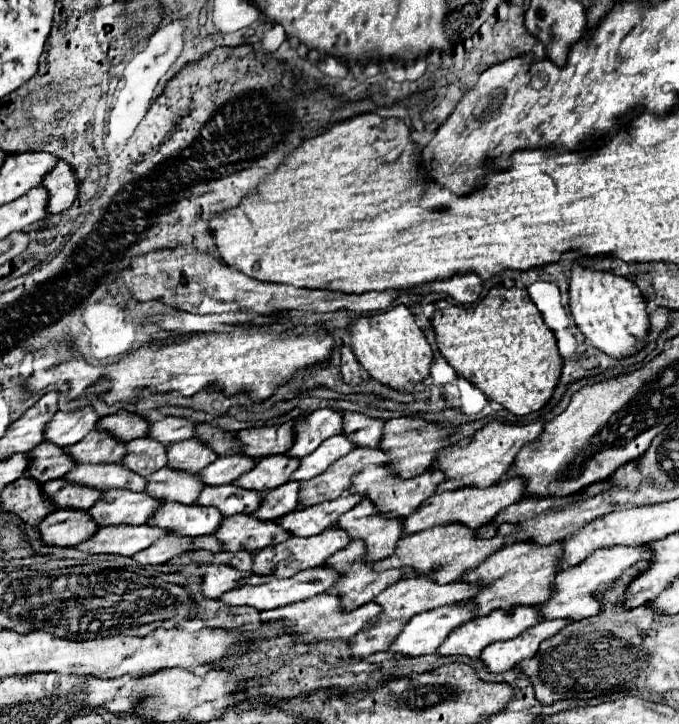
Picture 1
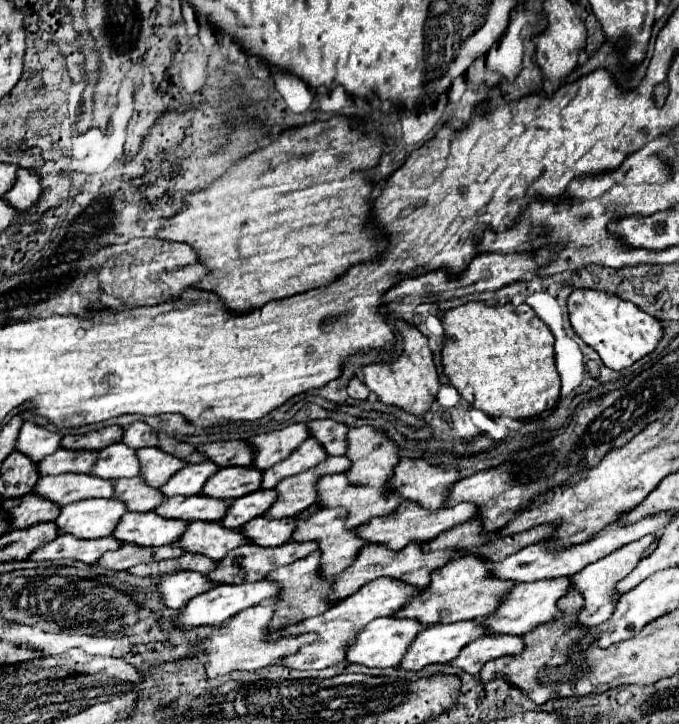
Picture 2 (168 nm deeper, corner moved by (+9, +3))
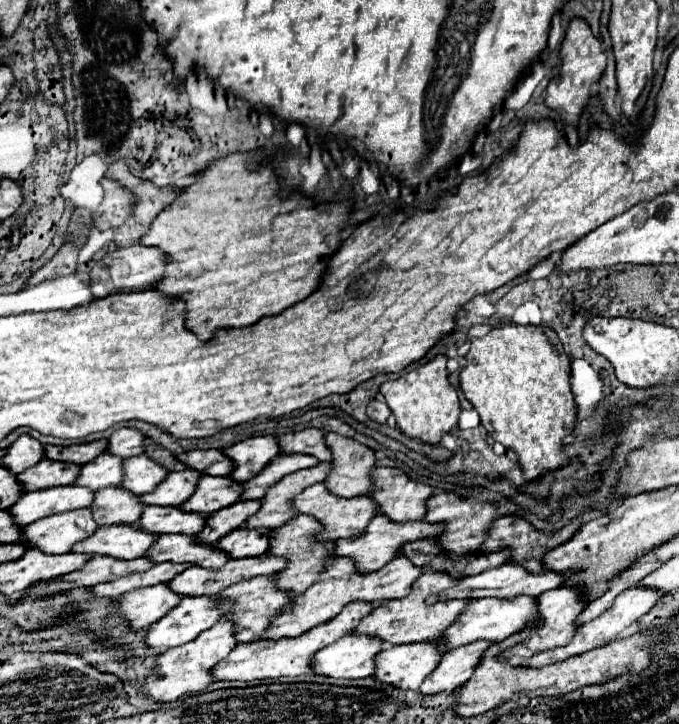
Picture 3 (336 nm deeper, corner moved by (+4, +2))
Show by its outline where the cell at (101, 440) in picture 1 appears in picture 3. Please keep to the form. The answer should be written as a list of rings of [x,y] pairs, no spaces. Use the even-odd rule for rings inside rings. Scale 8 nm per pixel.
[[[41,459],[41,463],[17,475],[17,483],[25,487],[25,493],[29,493],[29,491],[41,491],[45,487],[71,485],[77,479],[77,475],[79,475],[79,465]]]

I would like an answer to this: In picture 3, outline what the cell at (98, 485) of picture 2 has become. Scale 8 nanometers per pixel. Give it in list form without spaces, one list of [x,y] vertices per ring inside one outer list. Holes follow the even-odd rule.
[[[77,485],[51,487],[45,491],[21,495],[21,499],[17,499],[17,503],[9,509],[9,513],[13,515],[13,521],[19,527],[27,527],[29,523],[35,523],[37,519],[43,519],[47,515],[89,507],[91,501],[93,491],[89,491],[87,487]]]

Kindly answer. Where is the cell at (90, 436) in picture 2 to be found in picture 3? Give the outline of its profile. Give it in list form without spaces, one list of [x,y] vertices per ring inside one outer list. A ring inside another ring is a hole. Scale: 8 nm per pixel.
[[[93,441],[83,445],[69,445],[69,447],[57,447],[57,445],[45,445],[45,457],[51,461],[63,461],[63,463],[75,463],[85,465],[91,459],[95,459],[99,453],[107,449],[107,441]]]

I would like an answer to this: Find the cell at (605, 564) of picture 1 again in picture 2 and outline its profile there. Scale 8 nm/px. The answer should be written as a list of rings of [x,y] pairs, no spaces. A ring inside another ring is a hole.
[[[552,578],[552,580],[540,580],[540,582],[522,582],[512,588],[504,604],[482,622],[488,624],[492,634],[526,634],[546,622],[562,618],[562,610],[556,606],[556,602],[570,590],[572,580],[570,578]]]

